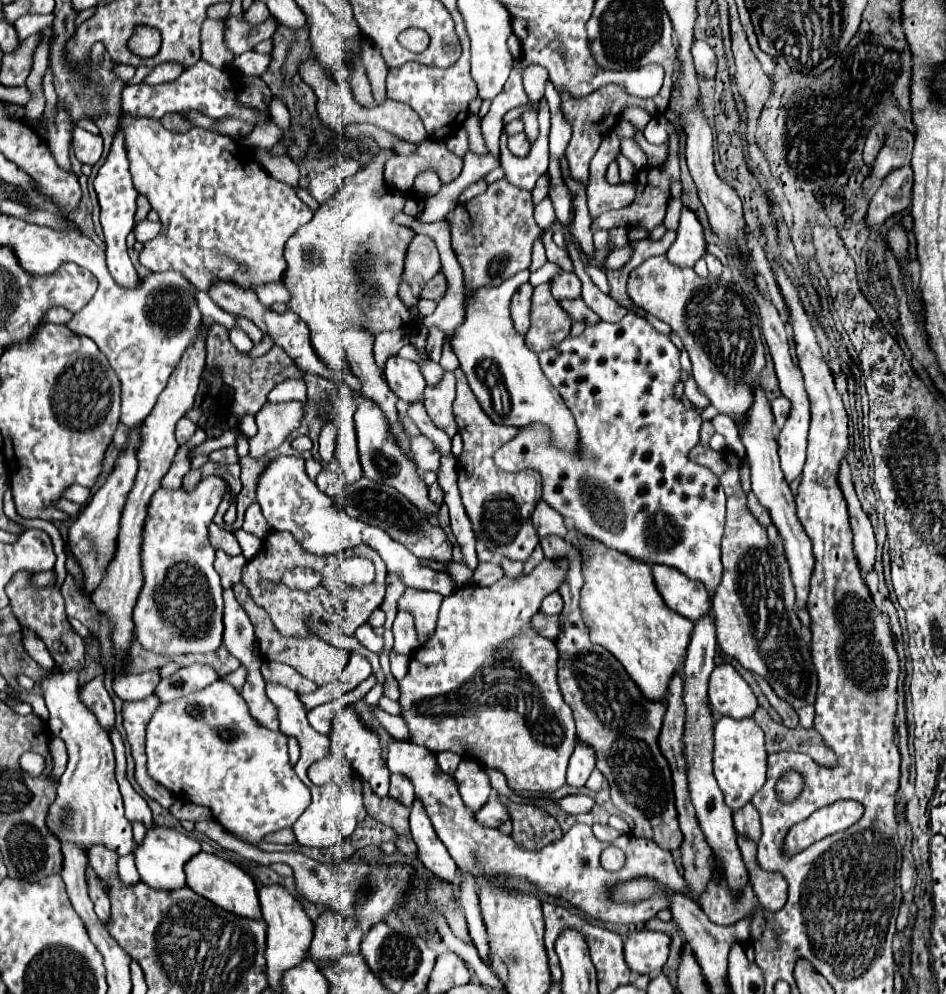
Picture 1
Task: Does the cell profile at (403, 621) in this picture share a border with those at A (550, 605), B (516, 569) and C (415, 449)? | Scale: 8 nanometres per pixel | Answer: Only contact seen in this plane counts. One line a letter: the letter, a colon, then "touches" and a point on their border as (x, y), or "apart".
A: apart
B: apart
C: apart

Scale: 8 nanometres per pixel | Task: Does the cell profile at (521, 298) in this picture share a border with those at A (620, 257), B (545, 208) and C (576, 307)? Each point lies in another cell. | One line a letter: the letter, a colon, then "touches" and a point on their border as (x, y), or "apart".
A: apart
B: apart
C: apart

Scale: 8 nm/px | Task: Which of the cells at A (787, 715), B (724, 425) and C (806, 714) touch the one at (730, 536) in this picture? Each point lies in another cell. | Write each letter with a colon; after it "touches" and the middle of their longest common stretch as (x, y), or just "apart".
A: touches (775, 692)
B: touches (733, 452)
C: touches (805, 705)

